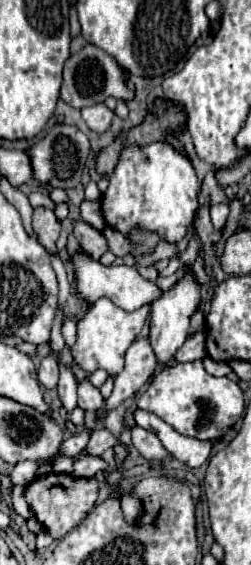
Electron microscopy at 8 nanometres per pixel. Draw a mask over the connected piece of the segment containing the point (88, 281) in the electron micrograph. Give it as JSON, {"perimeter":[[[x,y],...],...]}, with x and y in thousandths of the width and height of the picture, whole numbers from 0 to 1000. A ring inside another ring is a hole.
{"perimeter":[[[315,442],[307,450],[275,450],[275,467],[299,485],[307,524],[347,538],[371,538],[394,527],[434,527],[450,538],[466,538],[490,549],[546,549],[570,538],[610,538],[641,524],[641,513],[610,499],[578,496],[522,471],[418,471],[371,453],[347,453],[347,446],[331,442]]]}

